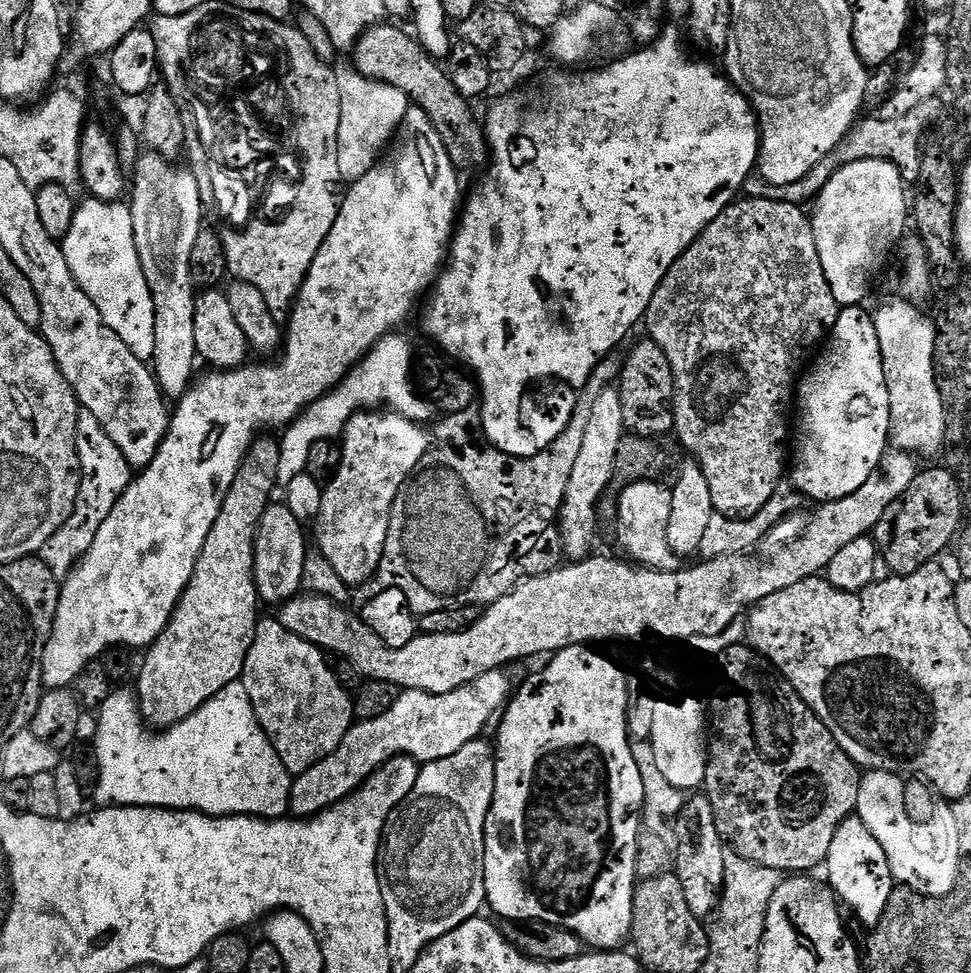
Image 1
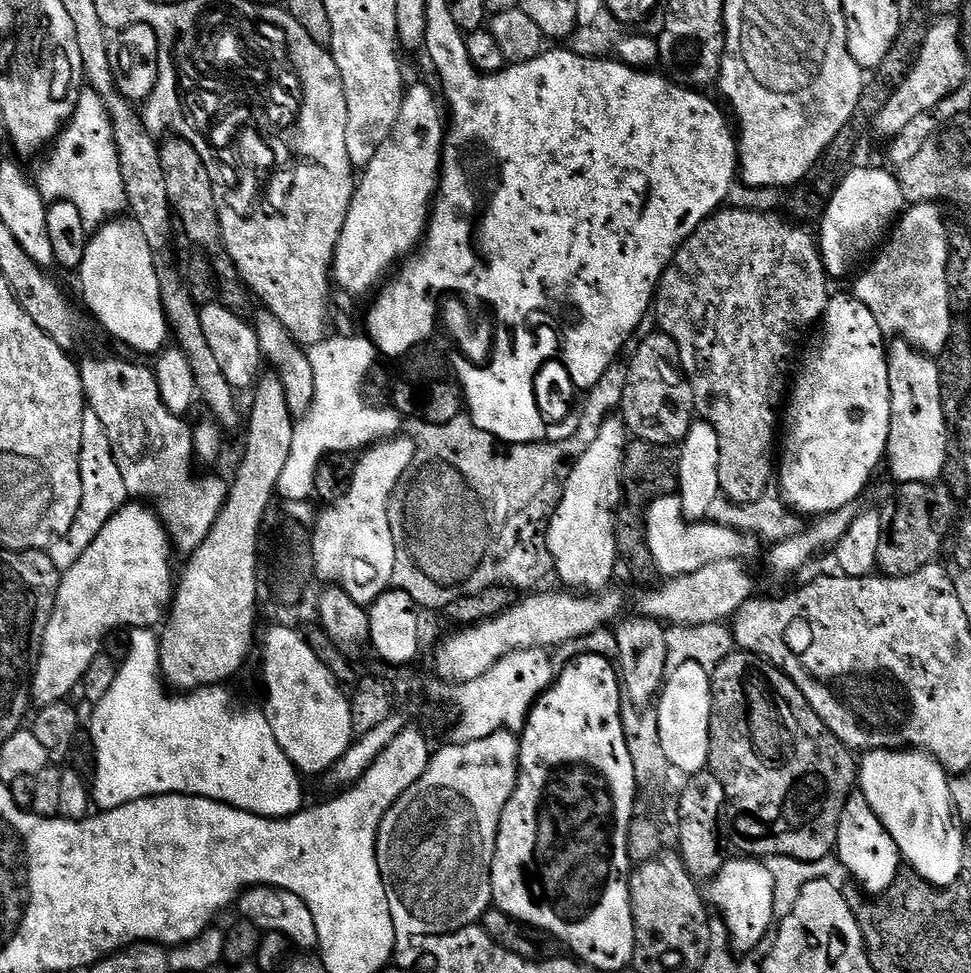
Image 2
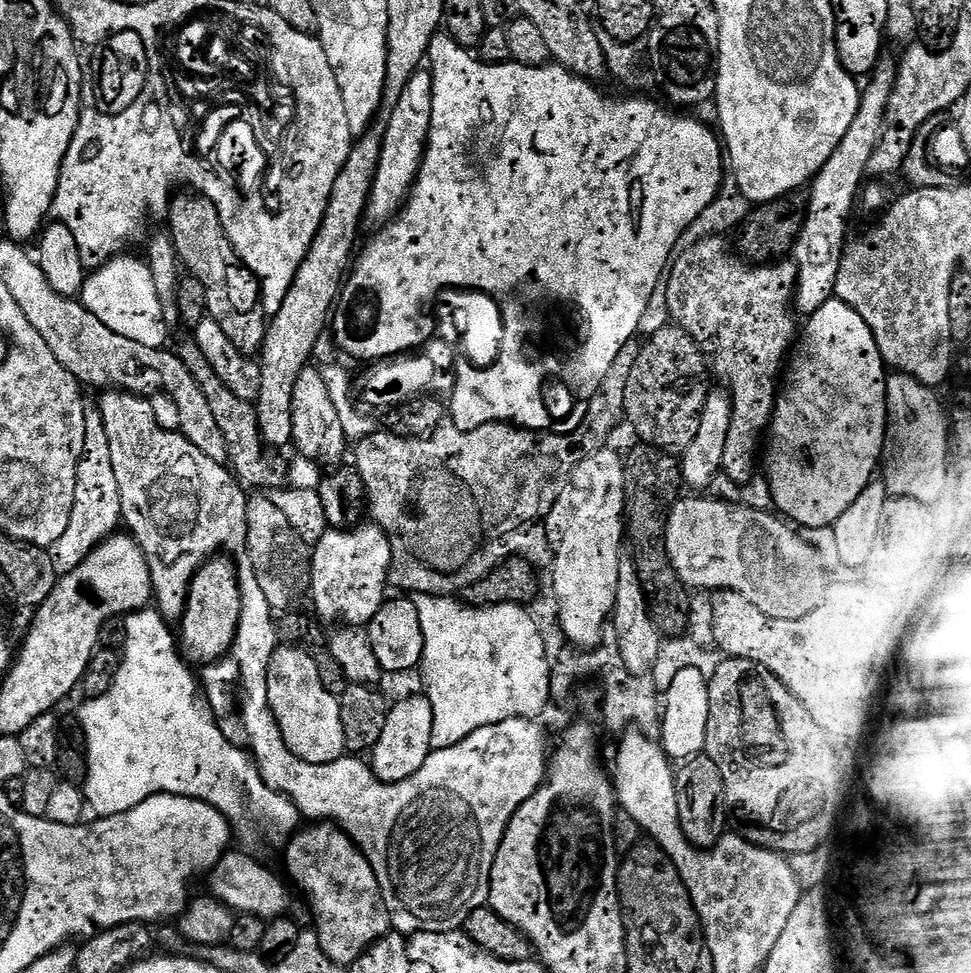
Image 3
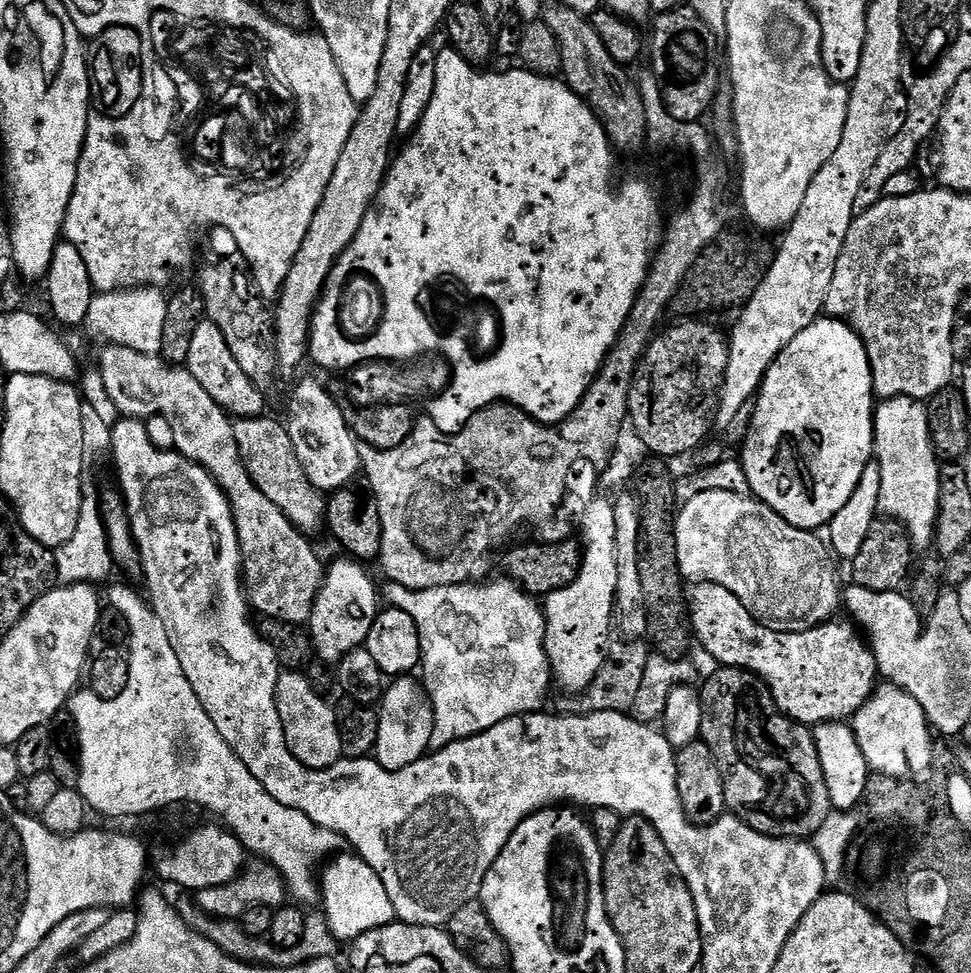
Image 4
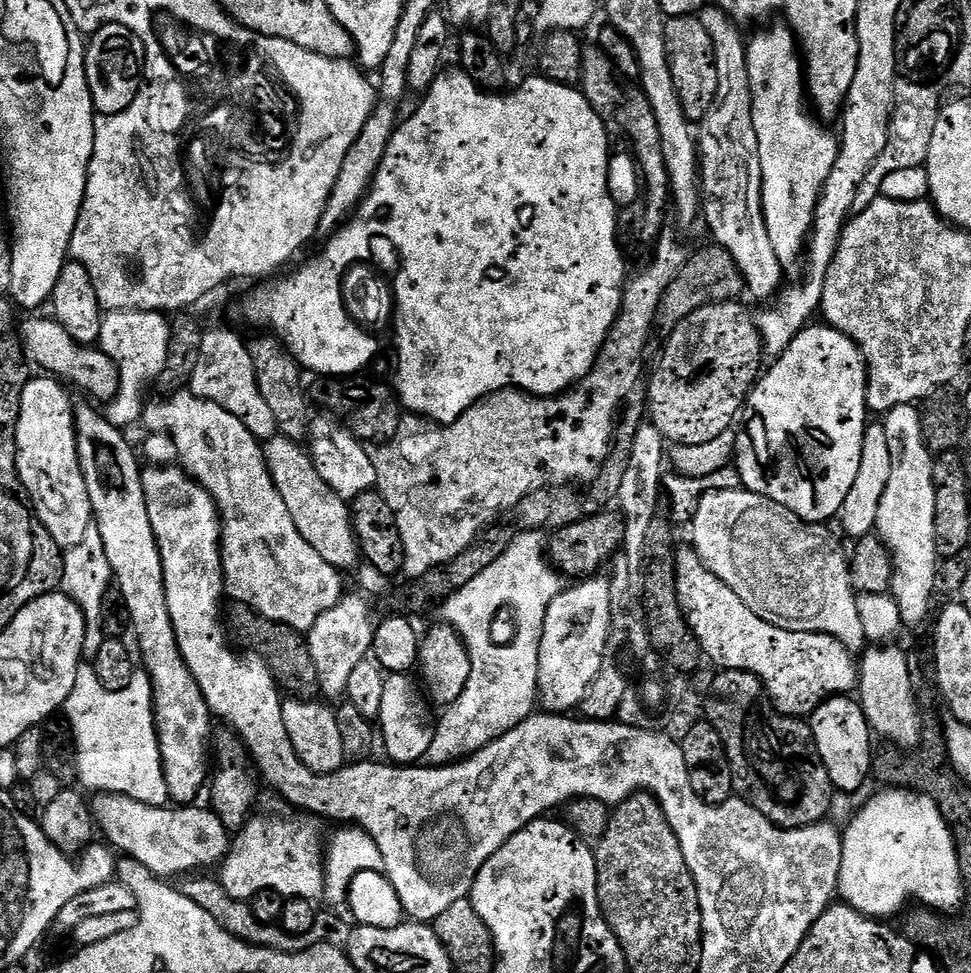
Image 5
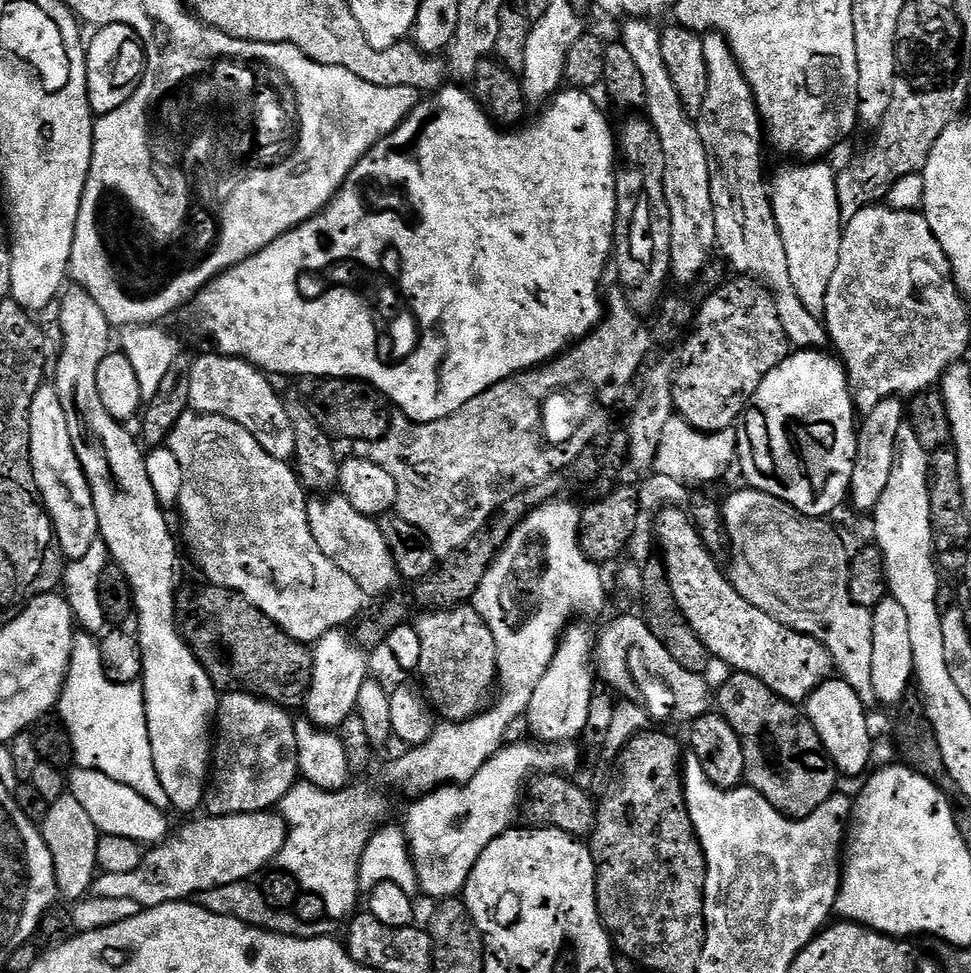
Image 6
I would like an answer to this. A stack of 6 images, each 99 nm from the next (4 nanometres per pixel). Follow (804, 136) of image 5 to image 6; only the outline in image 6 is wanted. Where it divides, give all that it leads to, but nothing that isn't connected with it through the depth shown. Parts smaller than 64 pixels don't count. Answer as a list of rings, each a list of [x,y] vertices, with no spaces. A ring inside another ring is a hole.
[[[800,162],[797,168],[788,168],[770,188],[772,213],[786,250],[790,266],[790,282],[802,298],[802,306],[812,316],[823,317],[830,278],[838,270],[838,254],[842,246],[842,205],[836,189],[837,173],[828,162]]]

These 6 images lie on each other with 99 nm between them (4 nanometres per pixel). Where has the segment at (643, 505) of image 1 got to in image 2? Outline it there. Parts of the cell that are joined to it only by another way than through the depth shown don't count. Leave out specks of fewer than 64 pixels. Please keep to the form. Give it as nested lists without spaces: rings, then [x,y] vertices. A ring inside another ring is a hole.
[[[679,495],[663,496],[647,505],[646,539],[657,573],[664,578],[685,576],[719,560],[748,562],[756,552],[757,537],[713,522],[689,522],[684,519]]]

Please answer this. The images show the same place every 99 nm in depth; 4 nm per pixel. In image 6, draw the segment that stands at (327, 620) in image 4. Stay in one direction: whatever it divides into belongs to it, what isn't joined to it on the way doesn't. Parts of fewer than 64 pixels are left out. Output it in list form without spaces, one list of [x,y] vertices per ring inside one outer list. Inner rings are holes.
[[[333,630],[322,639],[315,641],[312,652],[312,685],[306,697],[307,719],[318,728],[325,730],[339,729],[356,711],[358,690],[370,678],[368,672],[369,653],[355,643],[347,631]]]

